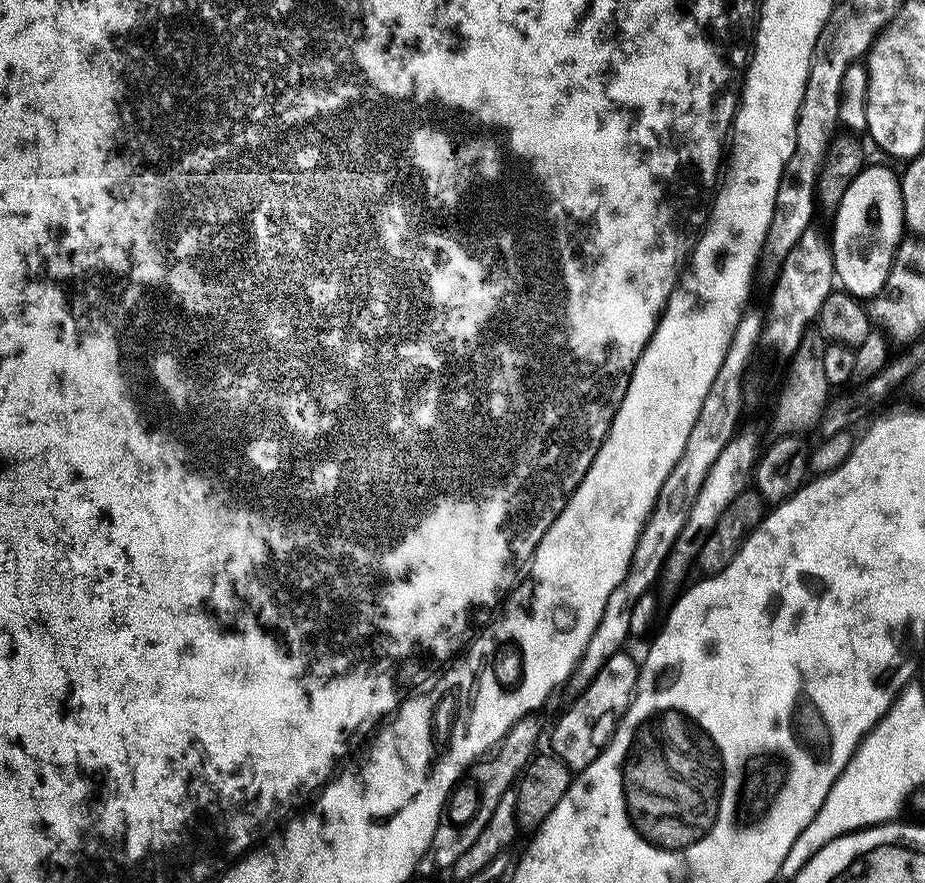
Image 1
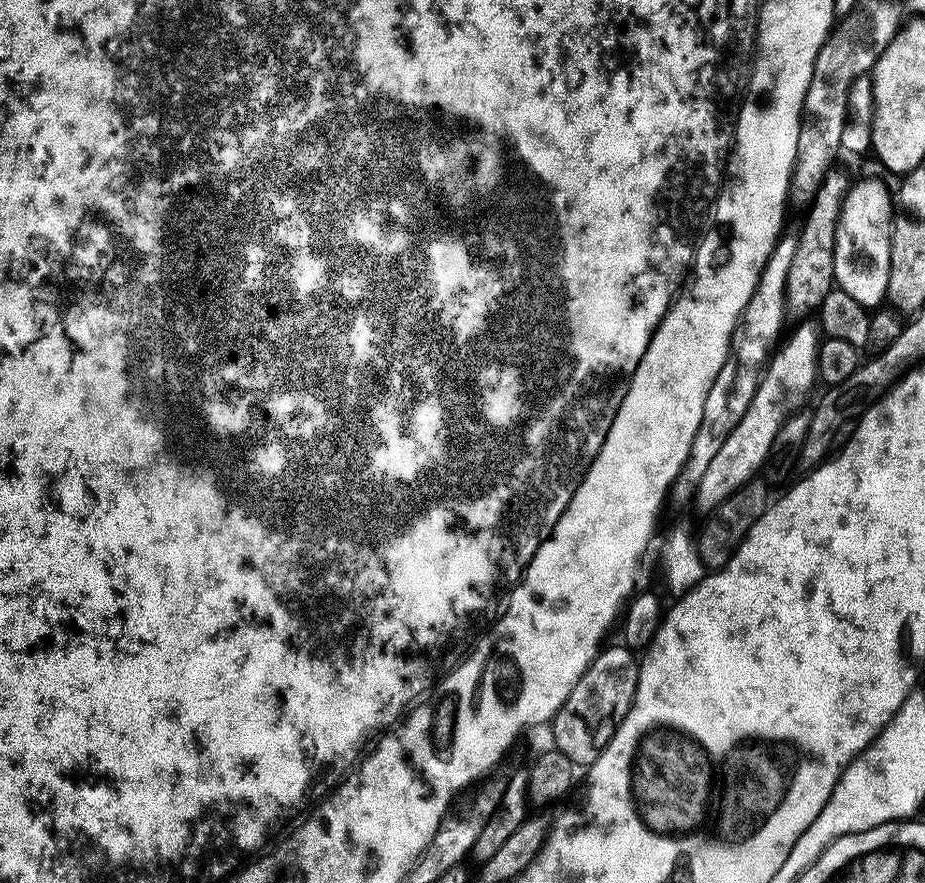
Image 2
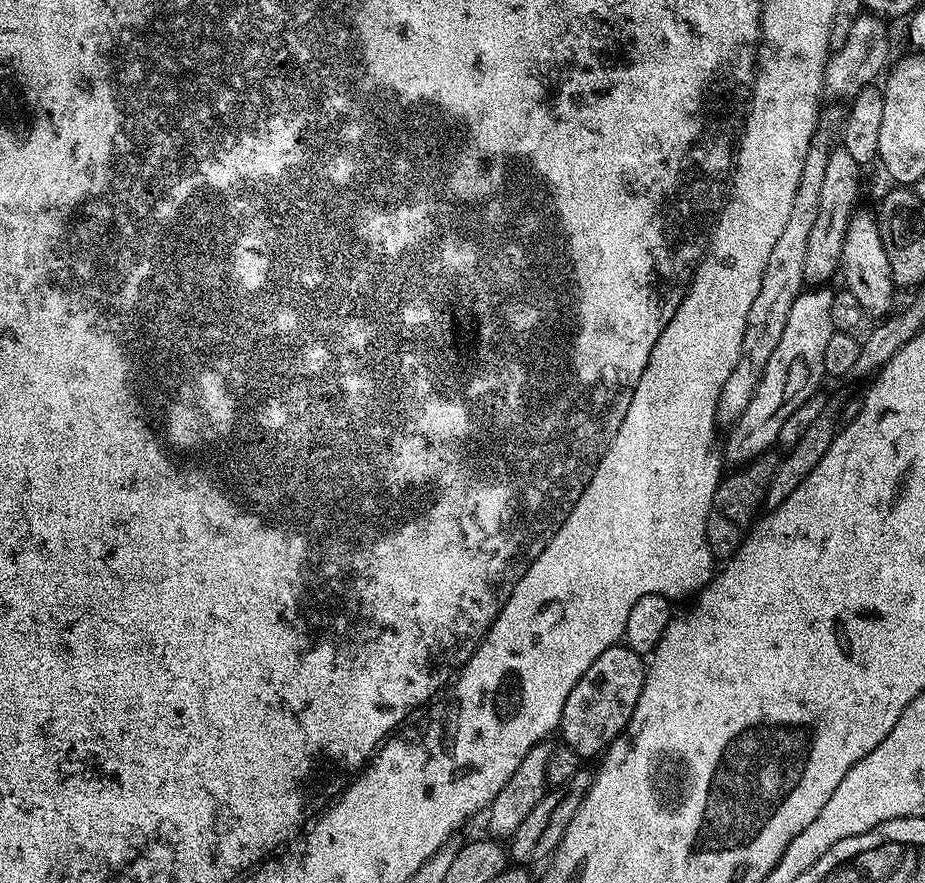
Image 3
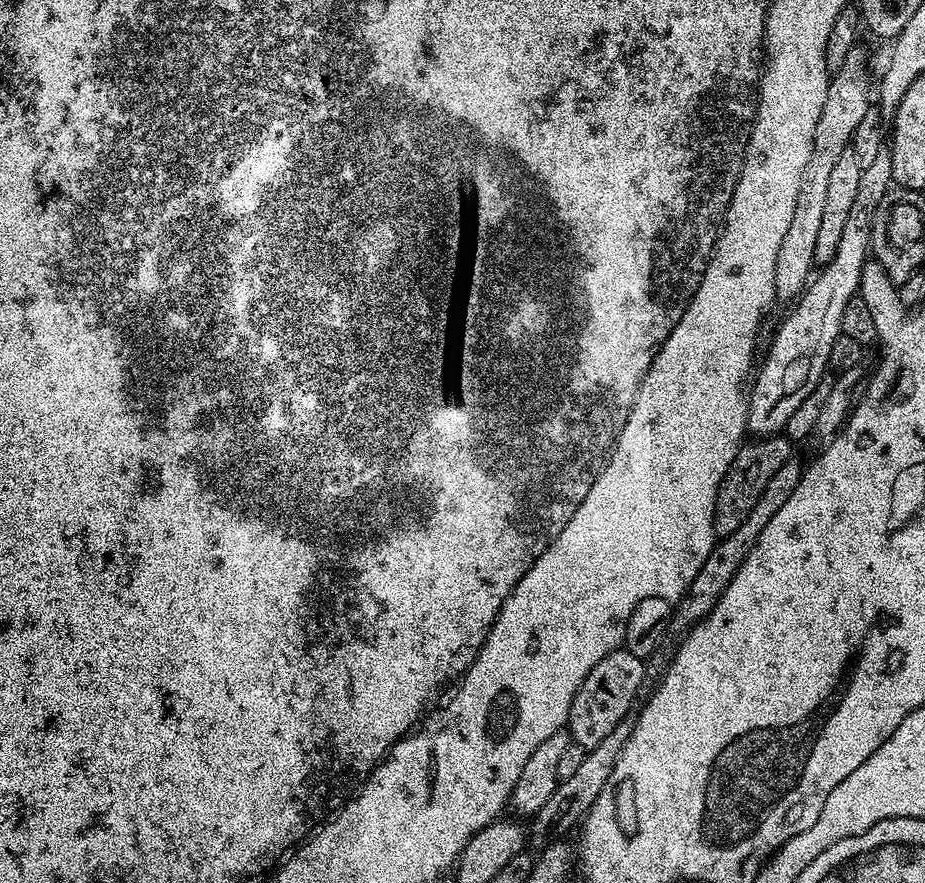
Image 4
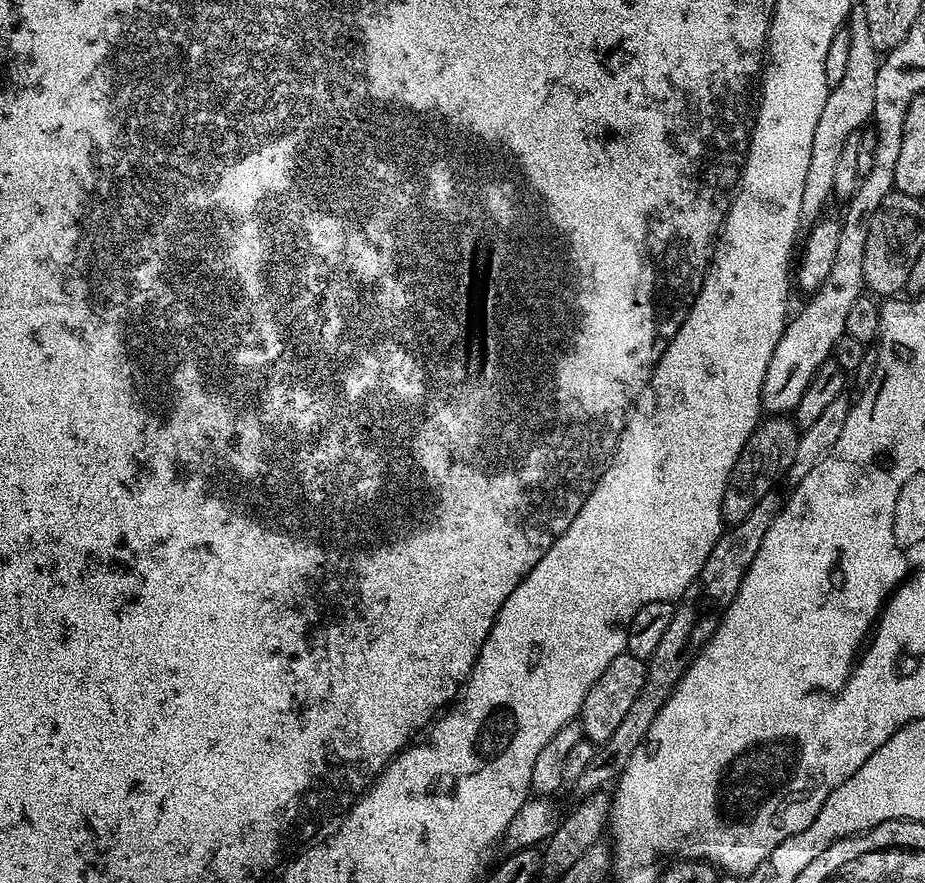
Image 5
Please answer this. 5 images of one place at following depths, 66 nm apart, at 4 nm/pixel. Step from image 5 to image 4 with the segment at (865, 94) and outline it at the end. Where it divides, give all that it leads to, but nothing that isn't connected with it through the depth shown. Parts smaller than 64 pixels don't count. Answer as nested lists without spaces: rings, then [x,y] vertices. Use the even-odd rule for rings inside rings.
[[[857,46],[846,54],[846,62],[842,62],[842,70],[831,73],[828,89],[826,90],[826,102],[822,102],[822,114],[818,118],[818,126],[814,126],[814,142],[810,150],[810,161],[816,164],[816,160],[832,160],[836,165],[838,158],[842,158],[842,150],[846,150],[852,142],[854,130],[858,130],[858,122],[868,113],[874,96],[868,91],[873,91],[874,84],[868,81],[868,56]]]

